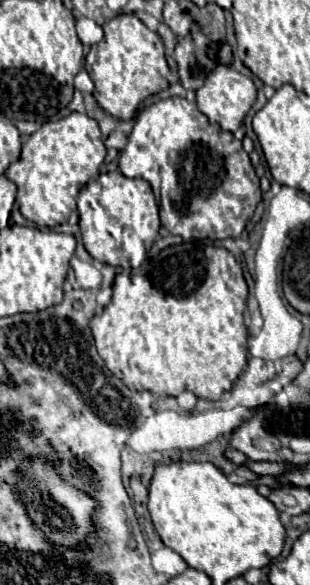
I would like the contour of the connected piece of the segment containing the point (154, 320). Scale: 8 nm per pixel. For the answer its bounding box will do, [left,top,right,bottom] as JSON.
[90,242,248,400]

